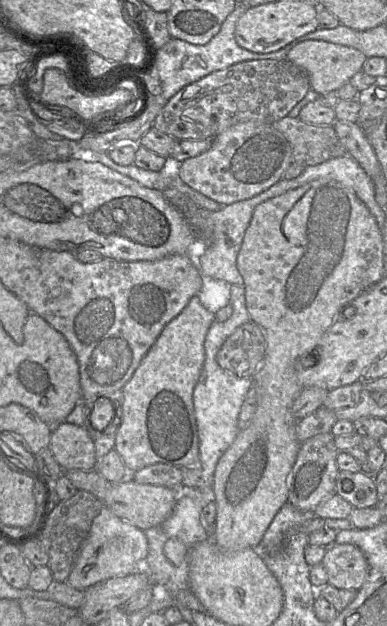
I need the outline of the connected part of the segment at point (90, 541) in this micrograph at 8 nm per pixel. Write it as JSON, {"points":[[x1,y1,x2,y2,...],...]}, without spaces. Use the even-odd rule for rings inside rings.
{"points":[[103,505,92,521,66,582,76,589,85,590,101,581,126,576,144,568,147,553,148,541,144,531,119,518]]}

